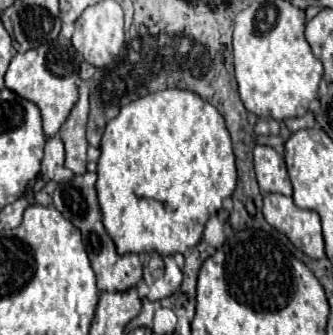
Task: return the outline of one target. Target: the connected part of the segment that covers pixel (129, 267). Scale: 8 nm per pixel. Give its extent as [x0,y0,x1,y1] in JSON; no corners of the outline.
[53,173,143,293]

